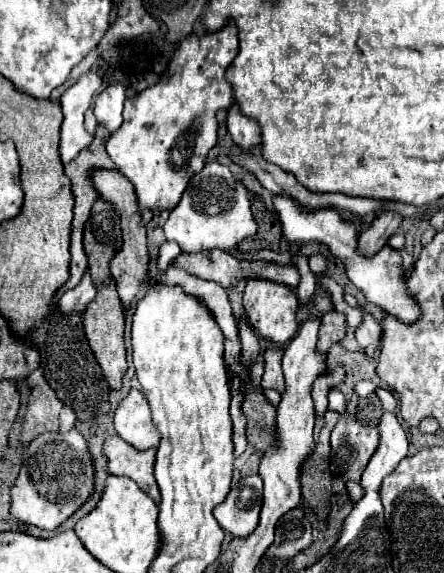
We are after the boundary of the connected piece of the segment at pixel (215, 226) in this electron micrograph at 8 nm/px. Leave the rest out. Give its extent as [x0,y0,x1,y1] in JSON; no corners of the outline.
[165,162,257,252]

